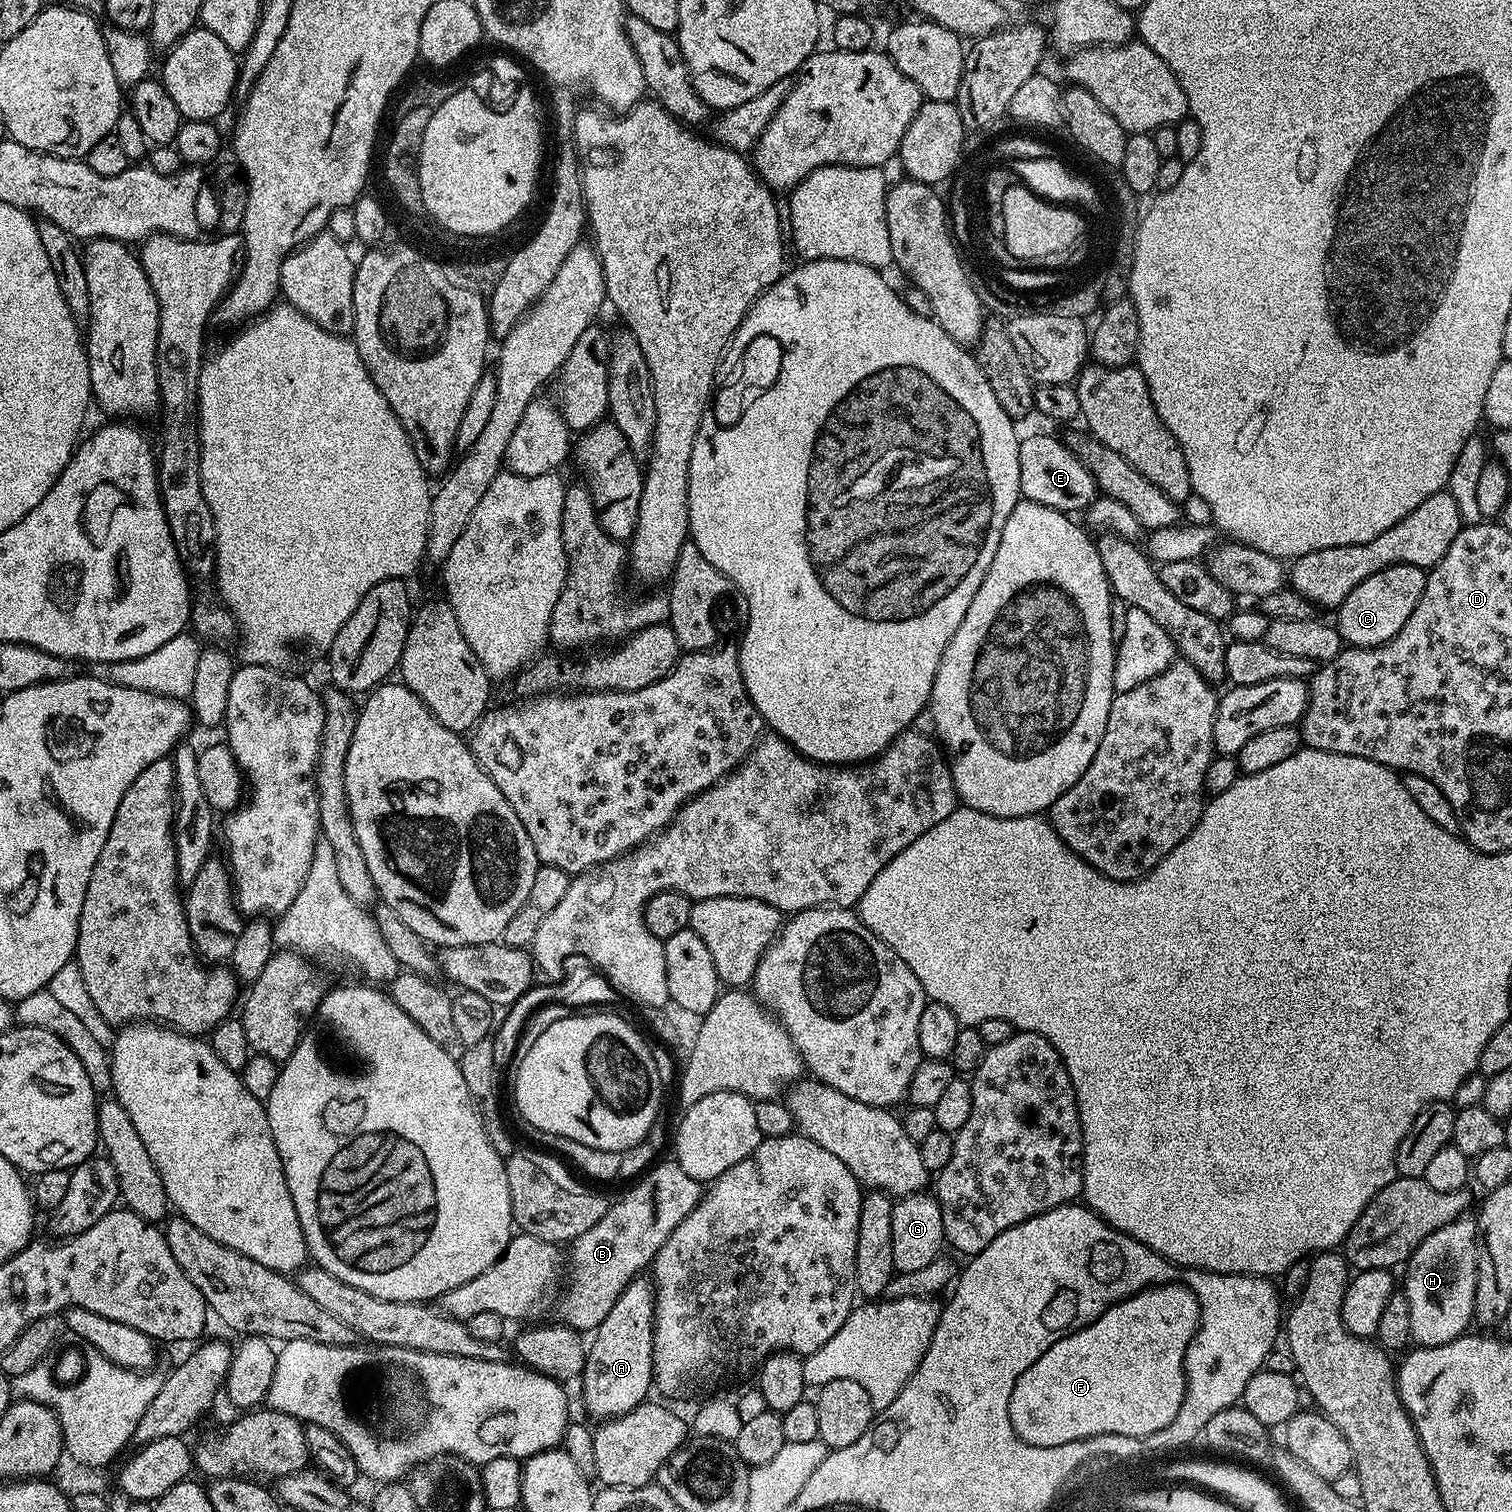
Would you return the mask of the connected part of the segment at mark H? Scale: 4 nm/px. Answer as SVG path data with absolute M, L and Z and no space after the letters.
M1465 1214L1460 1219L1434 1230L1434 1234L1430 1234L1430 1238L1423 1240L1418 1246L1418 1250L1414 1250L1412 1257L1406 1261L1406 1267L1403 1269L1405 1272L1402 1291L1410 1302L1412 1340L1419 1347L1433 1348L1449 1344L1469 1331L1468 1323L1471 1325L1474 1320L1474 1290L1476 1289L1476 1271L1478 1270L1477 1251L1476 1221L1471 1215Z

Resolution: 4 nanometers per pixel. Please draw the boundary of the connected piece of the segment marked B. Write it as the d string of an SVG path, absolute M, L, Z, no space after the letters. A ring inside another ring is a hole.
M675 1162L659 1164L645 1171L617 1204L616 1201L609 1203L606 1214L594 1222L586 1234L571 1241L572 1277L560 1300L559 1323L581 1334L596 1329L606 1314L610 1314L622 1290L651 1265L666 1238L670 1238L682 1220L698 1206L701 1181L690 1178Z

